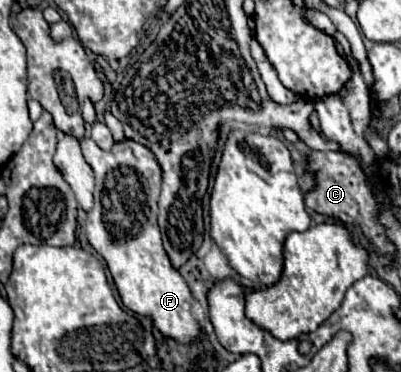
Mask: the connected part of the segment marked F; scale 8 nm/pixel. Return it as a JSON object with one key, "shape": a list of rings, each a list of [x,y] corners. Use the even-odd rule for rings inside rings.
{"shape":[[[90,138],[82,140],[82,154],[86,162],[92,166],[96,174],[96,190],[94,190],[94,208],[88,212],[84,230],[86,238],[92,244],[92,248],[106,260],[108,270],[114,278],[114,284],[120,292],[122,304],[140,316],[150,316],[152,324],[160,330],[164,338],[172,338],[178,344],[192,344],[198,342],[202,336],[202,328],[198,320],[192,316],[192,306],[196,298],[192,296],[188,284],[180,276],[178,270],[172,268],[170,258],[162,246],[160,230],[156,224],[158,216],[158,196],[160,196],[160,182],[162,182],[162,170],[154,158],[154,154],[134,142],[134,140],[122,140],[112,146],[112,150],[102,150],[98,144]]]}

